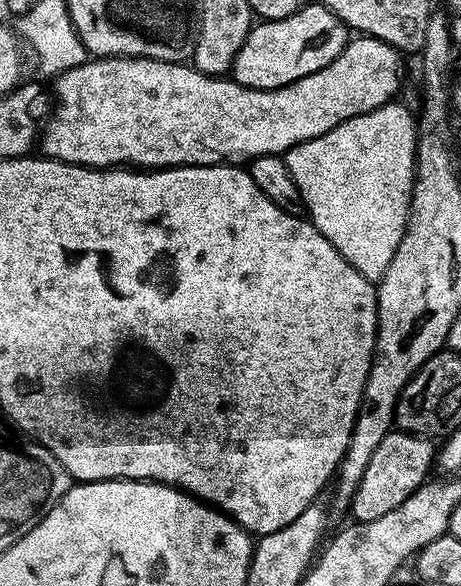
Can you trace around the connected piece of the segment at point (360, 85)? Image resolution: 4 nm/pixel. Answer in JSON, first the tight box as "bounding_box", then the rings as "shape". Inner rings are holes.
{"bounding_box":[38,35,401,171],"shape":[[[356,35],[338,59],[322,67],[322,71],[277,89],[251,89],[179,61],[155,61],[149,57],[85,59],[78,67],[55,78],[56,101],[60,106],[43,126],[38,145],[43,156],[53,161],[90,169],[139,167],[155,171],[182,165],[243,166],[256,157],[287,154],[295,145],[325,135],[344,120],[366,115],[391,102],[400,89],[400,57],[401,50],[377,37]]]}

